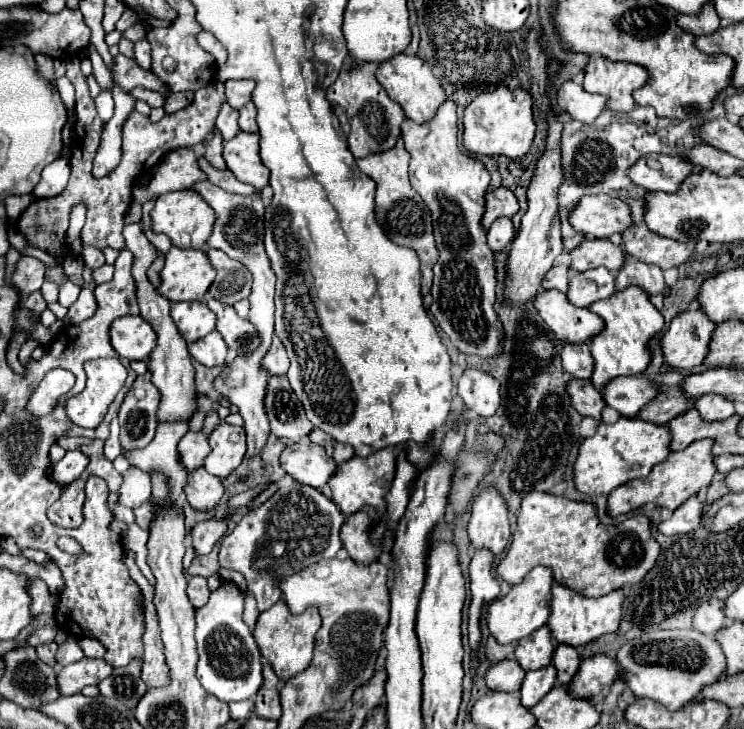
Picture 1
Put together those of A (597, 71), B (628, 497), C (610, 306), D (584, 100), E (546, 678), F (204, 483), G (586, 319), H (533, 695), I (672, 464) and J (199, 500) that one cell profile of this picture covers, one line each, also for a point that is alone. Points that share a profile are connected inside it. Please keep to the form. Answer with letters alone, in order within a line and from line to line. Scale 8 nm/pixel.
A
B I
C
D
E H
F J
G

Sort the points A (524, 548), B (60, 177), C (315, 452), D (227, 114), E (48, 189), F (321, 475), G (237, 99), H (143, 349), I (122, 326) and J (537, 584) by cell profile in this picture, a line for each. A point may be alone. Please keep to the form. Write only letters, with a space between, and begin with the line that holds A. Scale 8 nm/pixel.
A
B E
C F
D
G
H I
J

